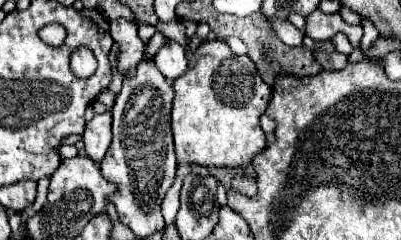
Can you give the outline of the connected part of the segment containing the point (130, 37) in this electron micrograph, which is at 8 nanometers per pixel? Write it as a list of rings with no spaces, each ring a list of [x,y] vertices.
[[[124,18],[110,22],[110,36],[118,44],[118,72],[122,76],[132,76],[136,66],[144,60],[146,44],[138,38],[136,22],[128,22]]]

